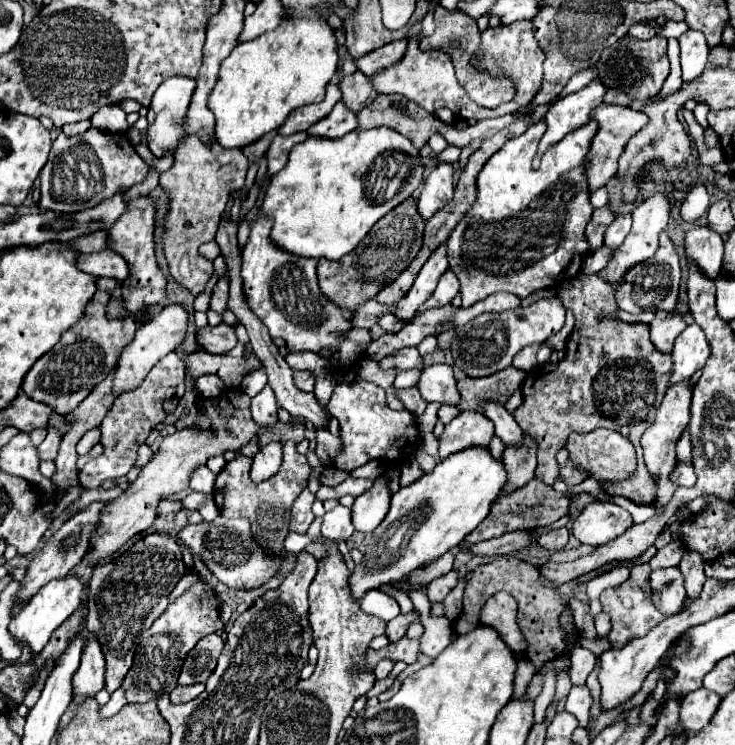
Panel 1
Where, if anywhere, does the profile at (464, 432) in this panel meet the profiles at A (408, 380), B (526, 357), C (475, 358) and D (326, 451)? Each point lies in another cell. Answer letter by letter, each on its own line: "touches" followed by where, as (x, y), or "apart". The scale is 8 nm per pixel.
A: apart
B: apart
C: apart
D: apart

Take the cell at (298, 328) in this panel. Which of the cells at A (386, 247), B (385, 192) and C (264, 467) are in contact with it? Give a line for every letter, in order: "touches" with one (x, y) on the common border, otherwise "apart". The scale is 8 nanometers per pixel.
A: touches (325, 294)
B: touches (275, 245)
C: apart

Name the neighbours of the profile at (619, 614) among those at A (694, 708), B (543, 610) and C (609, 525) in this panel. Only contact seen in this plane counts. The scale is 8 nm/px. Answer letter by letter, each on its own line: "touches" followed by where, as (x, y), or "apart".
A: apart
B: apart
C: apart

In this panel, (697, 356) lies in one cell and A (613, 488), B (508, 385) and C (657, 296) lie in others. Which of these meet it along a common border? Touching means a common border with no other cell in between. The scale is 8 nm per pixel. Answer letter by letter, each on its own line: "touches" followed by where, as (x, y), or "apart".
A: touches (670, 369)
B: apart
C: apart

